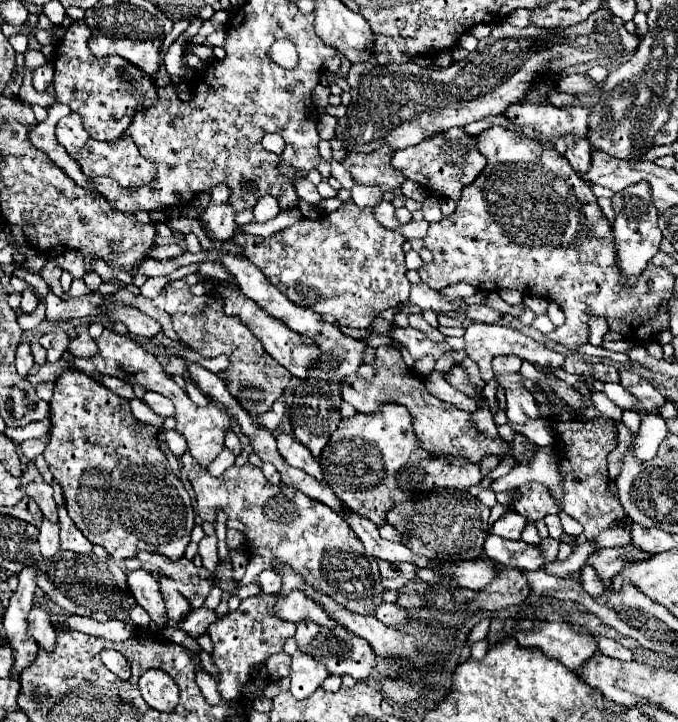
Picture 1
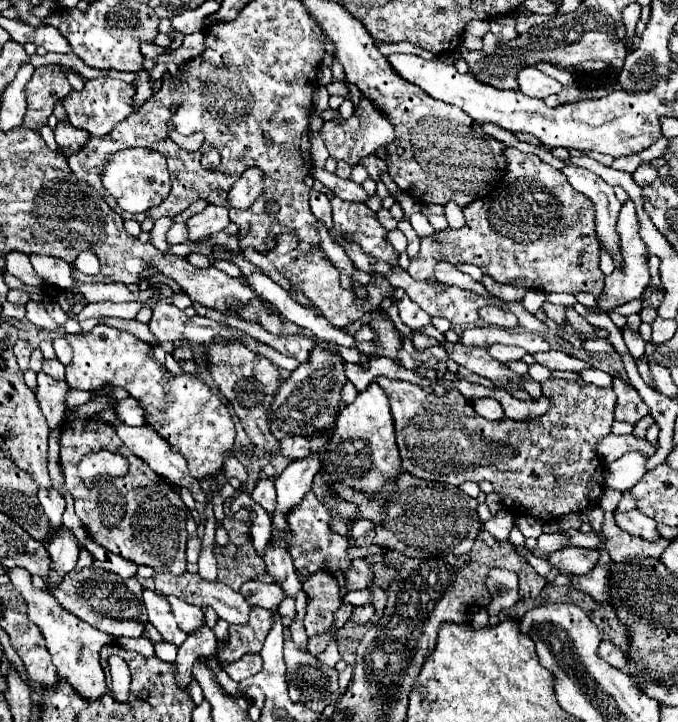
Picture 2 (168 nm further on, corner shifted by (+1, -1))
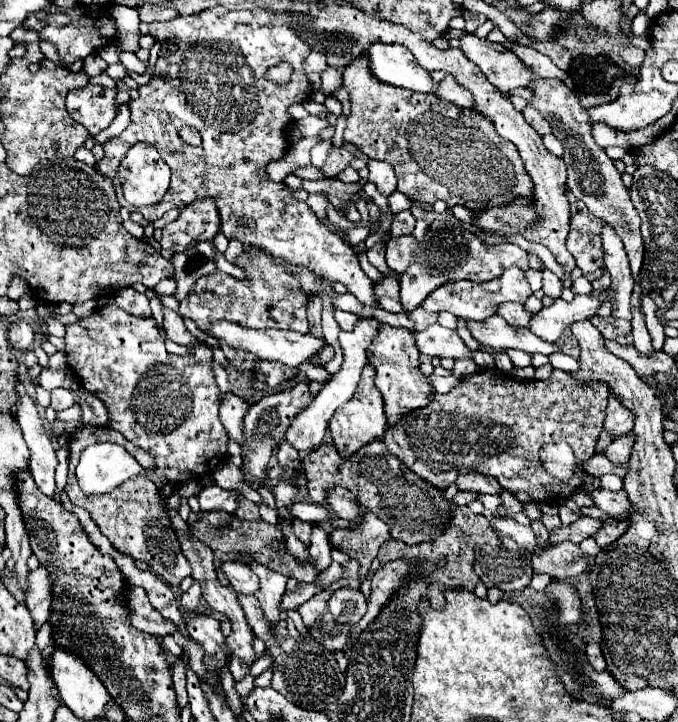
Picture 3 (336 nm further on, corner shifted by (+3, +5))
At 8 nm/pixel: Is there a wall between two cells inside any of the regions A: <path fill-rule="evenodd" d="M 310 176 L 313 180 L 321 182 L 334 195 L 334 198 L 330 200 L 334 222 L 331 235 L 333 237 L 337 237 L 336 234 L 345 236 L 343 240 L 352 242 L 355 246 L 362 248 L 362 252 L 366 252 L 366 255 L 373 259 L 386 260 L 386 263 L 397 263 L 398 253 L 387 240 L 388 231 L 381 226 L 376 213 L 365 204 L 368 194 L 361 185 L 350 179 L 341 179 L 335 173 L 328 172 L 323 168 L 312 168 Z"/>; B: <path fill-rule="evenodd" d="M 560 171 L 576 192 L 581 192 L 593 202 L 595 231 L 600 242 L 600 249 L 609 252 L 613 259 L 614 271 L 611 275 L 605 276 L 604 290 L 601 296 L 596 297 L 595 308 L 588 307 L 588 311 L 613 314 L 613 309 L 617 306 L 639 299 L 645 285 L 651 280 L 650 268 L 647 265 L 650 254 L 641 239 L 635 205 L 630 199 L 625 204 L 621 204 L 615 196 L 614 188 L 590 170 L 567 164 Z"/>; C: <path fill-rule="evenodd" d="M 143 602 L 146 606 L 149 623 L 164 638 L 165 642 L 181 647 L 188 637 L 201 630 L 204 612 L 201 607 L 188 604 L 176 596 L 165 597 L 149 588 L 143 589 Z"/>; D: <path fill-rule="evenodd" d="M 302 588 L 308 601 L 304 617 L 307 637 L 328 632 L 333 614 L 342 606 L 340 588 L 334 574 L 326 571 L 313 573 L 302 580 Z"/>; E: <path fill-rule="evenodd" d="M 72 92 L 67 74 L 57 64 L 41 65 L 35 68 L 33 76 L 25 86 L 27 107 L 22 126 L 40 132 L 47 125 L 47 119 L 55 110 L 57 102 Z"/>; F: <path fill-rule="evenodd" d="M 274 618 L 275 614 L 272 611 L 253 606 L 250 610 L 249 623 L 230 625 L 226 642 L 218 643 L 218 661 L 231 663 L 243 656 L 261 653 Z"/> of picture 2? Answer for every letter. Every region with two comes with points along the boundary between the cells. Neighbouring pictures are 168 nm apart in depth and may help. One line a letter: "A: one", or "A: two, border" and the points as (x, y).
A: two, border (334, 197), (337, 196), (340, 199), (364, 203)
B: two, border (623, 204), (616, 221), (616, 231), (619, 237), (618, 244), (623, 266), (614, 269)
C: two, border (167, 597), (166, 599), (176, 624), (187, 634)
D: one
E: one
F: one

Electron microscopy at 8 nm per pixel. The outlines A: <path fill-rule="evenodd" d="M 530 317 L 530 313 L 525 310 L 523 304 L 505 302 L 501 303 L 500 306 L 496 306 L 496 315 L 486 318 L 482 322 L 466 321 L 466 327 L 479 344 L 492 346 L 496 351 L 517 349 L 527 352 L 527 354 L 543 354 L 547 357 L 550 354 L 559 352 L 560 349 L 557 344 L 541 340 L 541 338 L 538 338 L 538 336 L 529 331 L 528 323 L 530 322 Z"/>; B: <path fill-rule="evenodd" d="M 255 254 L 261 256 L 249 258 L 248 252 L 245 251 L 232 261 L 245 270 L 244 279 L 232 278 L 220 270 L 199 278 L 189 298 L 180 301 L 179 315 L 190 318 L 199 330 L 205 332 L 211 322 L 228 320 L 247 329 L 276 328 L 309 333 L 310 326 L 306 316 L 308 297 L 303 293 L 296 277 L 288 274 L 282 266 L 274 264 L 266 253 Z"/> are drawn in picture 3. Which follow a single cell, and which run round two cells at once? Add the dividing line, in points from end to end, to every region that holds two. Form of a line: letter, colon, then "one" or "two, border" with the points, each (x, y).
A: two, border (495, 315), (503, 317), (513, 326), (527, 327)
B: one

